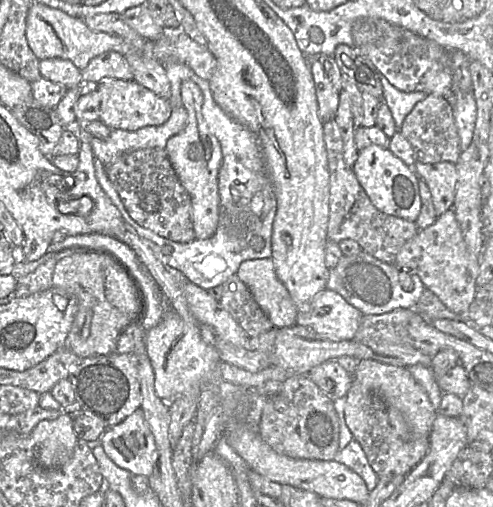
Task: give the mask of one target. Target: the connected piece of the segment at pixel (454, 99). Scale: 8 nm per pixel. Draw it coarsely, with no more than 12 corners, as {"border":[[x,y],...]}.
{"border":[[452,91],[461,152],[470,145],[476,120],[472,91]]}

